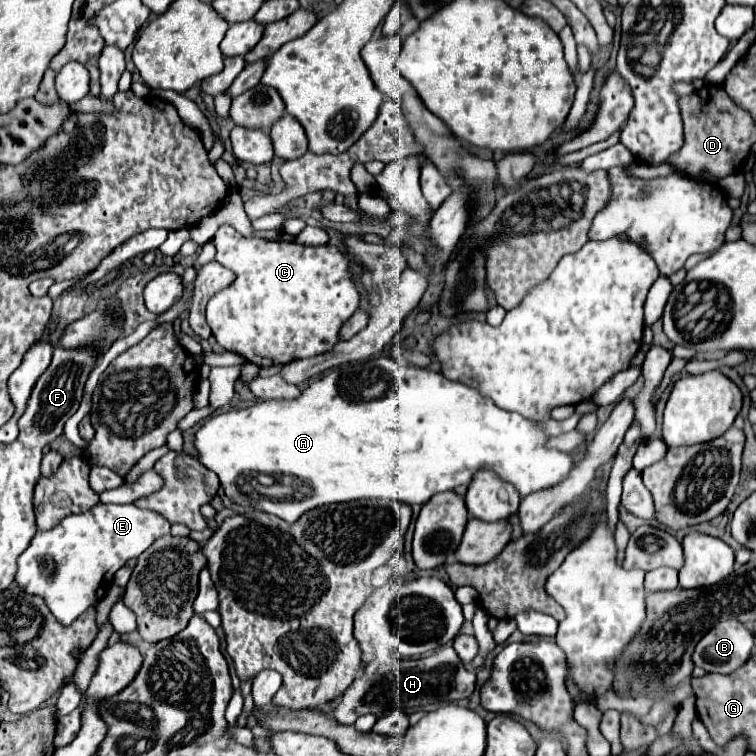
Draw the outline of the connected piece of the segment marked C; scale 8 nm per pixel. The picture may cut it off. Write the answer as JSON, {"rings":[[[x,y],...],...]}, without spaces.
{"rings":[[[220,226],[214,242],[218,250],[216,260],[236,274],[236,280],[214,294],[206,306],[206,320],[224,350],[236,352],[264,368],[324,354],[340,342],[340,328],[358,310],[360,292],[352,280],[350,258],[338,246],[304,246],[284,240],[244,238],[230,226]]]}

